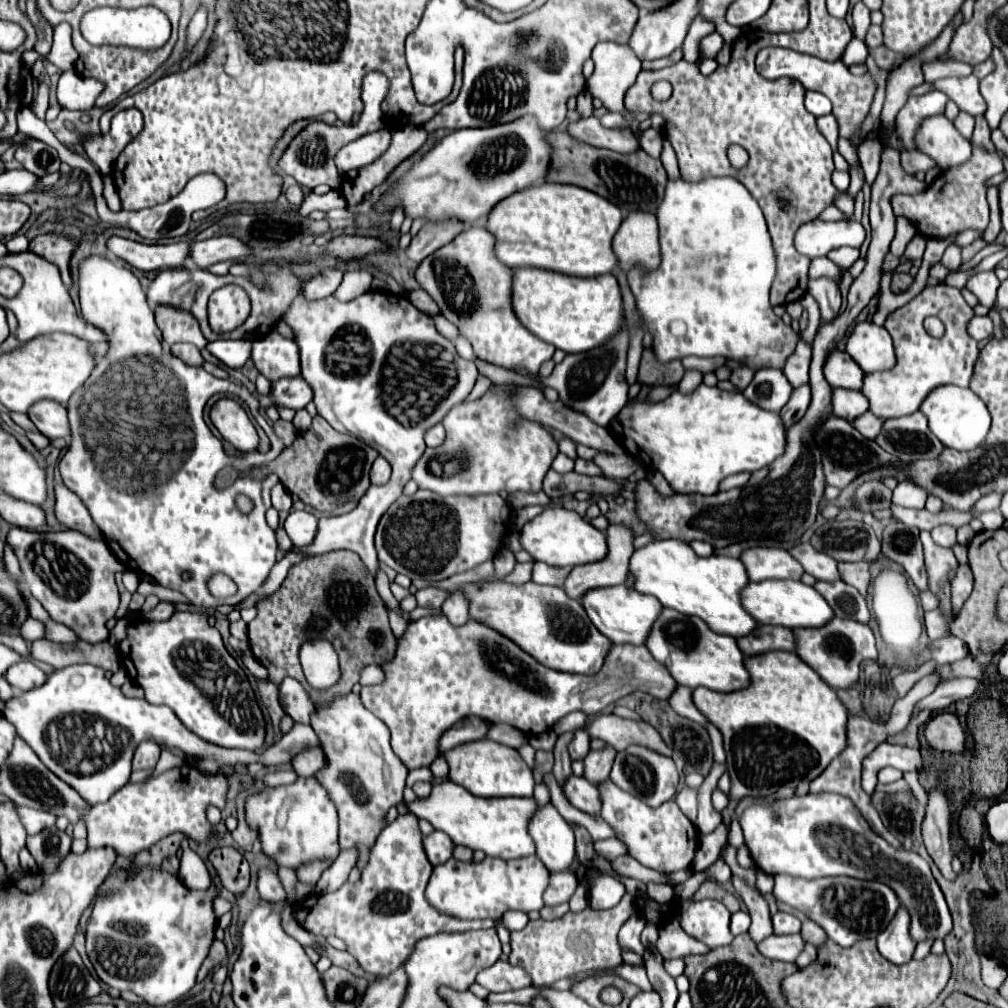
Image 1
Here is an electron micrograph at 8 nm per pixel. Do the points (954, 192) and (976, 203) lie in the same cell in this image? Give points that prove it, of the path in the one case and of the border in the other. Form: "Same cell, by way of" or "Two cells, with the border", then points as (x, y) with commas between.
Same cell, by way of (965, 200)

